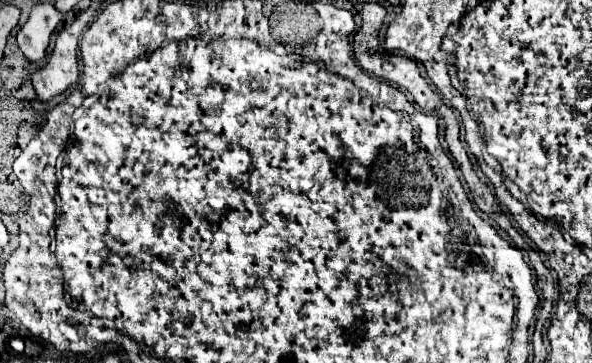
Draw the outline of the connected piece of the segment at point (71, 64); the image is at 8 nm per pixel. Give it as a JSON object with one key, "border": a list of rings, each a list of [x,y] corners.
{"border":[[[65,30],[59,32],[55,40],[55,50],[45,64],[45,70],[37,70],[33,74],[33,88],[41,102],[47,102],[59,94],[63,94],[69,86],[77,84],[79,68],[77,68],[77,40],[65,42]]]}

